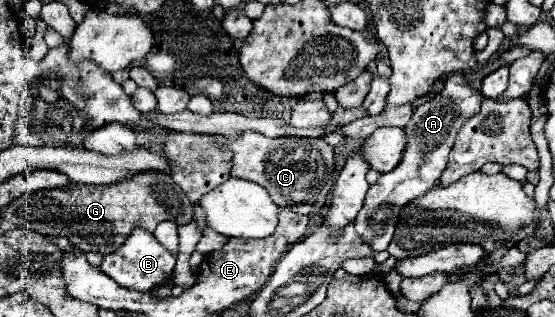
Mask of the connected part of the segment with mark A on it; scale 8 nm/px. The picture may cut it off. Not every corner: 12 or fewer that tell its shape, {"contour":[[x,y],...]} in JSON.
{"contour":[[451,74],[405,126],[399,166],[353,222],[387,250],[399,210],[439,182],[481,92]]}

